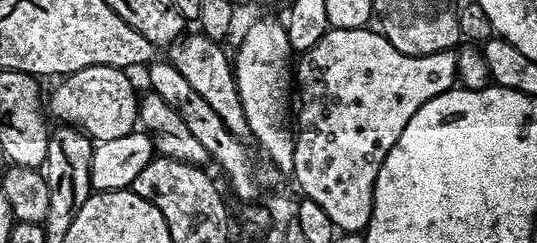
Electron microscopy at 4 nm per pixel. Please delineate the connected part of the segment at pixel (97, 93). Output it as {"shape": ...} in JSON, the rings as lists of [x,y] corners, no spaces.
{"shape":[[[89,66],[65,75],[59,81],[62,83],[48,94],[49,117],[81,130],[95,143],[135,133],[139,125],[140,94],[134,91],[134,82],[128,75],[126,70],[111,66]]]}

